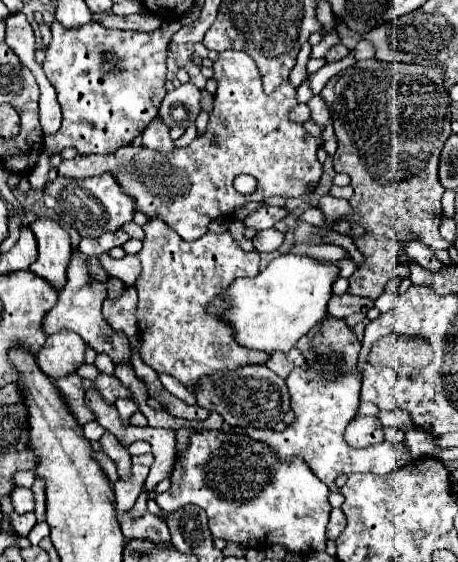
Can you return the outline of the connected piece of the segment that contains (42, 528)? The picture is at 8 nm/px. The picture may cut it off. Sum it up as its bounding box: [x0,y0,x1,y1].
[28,522,50,546]

